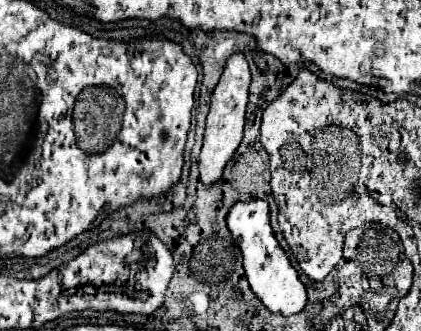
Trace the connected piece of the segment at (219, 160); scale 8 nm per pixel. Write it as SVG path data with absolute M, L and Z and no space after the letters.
M234 53L224 67L224 73L214 87L212 101L210 101L210 113L206 117L206 131L204 131L204 147L200 151L200 177L206 185L212 185L220 179L224 165L232 159L234 151L238 149L242 141L244 131L244 115L246 115L246 103L248 103L248 87L250 87L250 69L248 61L242 53Z

